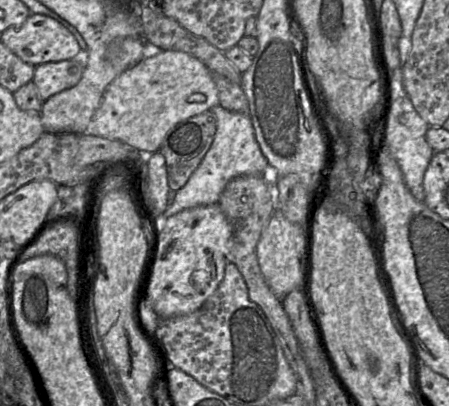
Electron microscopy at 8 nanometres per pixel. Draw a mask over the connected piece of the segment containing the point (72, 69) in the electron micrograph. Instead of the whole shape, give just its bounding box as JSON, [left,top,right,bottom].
[32,50,88,103]

